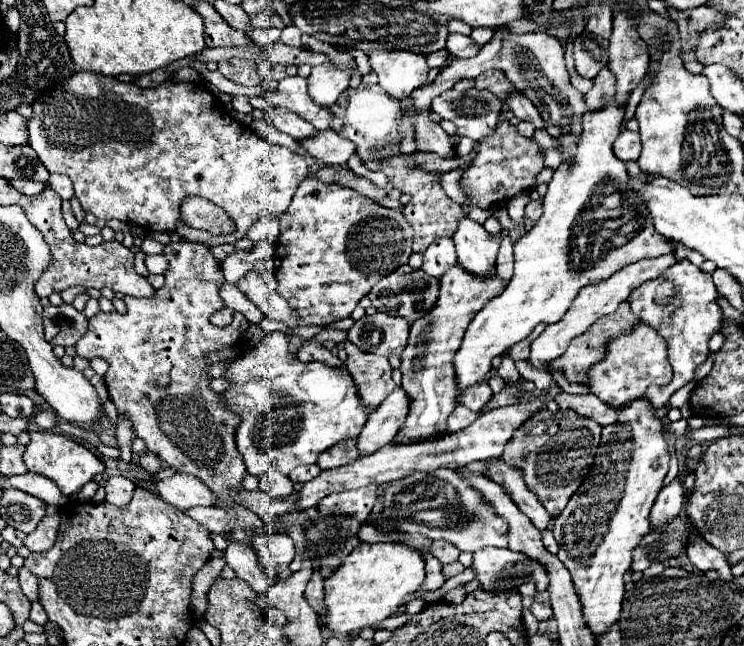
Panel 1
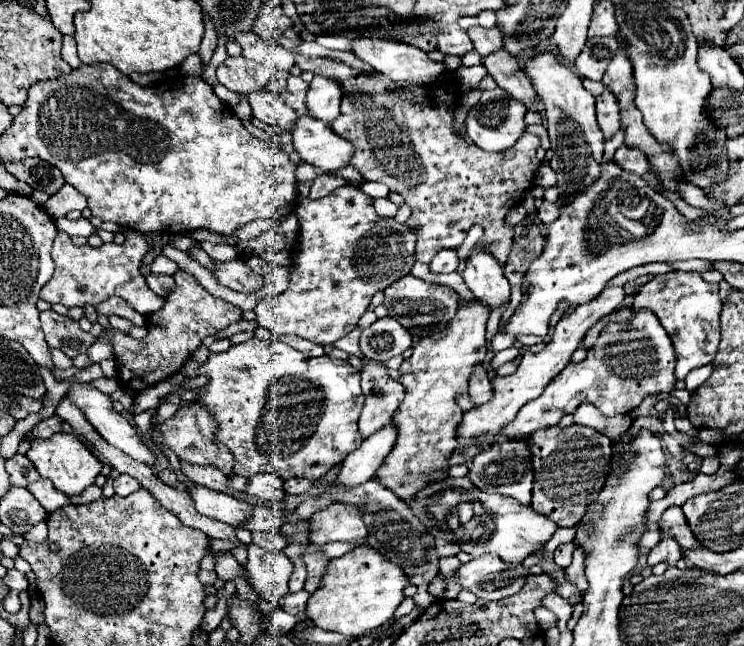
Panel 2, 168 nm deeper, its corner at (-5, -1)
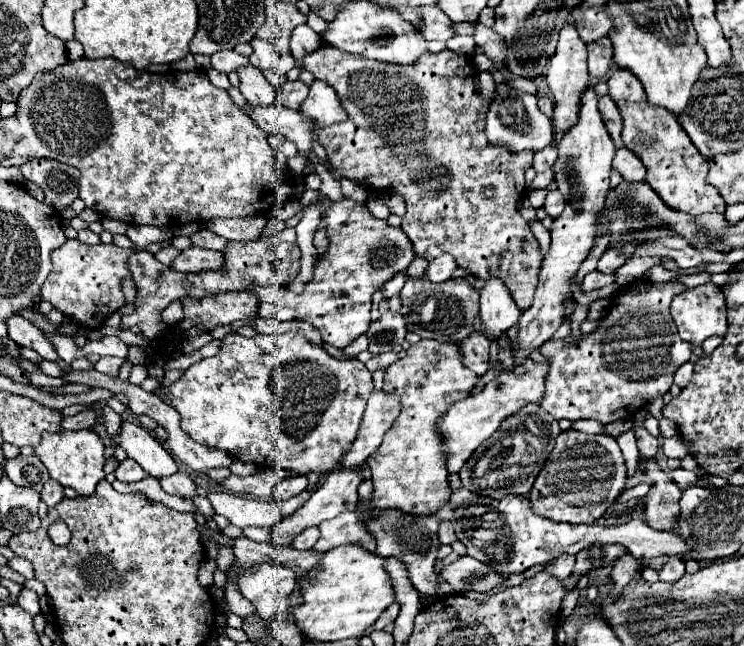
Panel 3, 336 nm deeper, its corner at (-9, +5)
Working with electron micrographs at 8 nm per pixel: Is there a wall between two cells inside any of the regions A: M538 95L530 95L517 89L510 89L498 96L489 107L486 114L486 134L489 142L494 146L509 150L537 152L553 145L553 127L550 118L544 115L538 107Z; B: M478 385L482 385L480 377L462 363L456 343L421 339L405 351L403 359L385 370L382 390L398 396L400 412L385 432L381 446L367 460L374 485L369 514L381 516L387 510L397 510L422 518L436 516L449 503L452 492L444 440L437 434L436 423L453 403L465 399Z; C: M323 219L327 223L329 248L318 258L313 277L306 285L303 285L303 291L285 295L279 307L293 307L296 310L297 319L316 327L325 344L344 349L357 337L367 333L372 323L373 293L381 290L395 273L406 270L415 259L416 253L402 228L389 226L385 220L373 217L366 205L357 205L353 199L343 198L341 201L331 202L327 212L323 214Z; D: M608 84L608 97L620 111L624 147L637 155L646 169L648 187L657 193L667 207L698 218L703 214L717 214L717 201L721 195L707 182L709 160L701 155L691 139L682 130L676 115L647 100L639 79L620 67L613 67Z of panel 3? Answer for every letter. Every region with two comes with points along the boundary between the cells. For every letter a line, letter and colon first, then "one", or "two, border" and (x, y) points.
A: one
B: one
C: one
D: one

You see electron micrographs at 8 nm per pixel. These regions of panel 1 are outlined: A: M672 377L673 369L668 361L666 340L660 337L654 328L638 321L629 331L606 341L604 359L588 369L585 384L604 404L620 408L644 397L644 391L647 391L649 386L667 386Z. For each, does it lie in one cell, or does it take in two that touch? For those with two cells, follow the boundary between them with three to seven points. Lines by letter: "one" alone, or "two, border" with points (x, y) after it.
A: one

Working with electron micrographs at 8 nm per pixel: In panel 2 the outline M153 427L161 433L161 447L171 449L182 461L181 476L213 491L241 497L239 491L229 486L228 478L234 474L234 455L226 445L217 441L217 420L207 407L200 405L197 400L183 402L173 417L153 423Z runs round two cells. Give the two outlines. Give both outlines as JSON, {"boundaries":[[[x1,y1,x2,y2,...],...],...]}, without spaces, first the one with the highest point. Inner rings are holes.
{"boundaries":[[[197,400,183,402,173,417,153,423,153,427,161,433,161,447,171,449,180,461,203,467,211,465,223,472,227,478,234,474,234,455,216,438,217,420,210,410,200,405]],[[182,462,180,475,186,476,195,484,213,489,213,491,219,491,236,498,241,497,239,491,229,486,229,479,226,475,211,465,203,467]]]}

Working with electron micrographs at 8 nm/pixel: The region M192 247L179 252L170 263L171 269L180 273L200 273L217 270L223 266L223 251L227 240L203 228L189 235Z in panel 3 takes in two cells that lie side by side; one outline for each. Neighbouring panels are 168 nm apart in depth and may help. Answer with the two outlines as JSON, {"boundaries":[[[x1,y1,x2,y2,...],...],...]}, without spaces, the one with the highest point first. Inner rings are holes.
{"boundaries":[[[203,228,189,235,192,246,202,247,214,251,223,252,227,246,227,240,212,233,212,231]],[[192,246,180,251,170,263,170,267,180,273,200,273,200,271,217,270,223,266,223,262,222,252]]]}

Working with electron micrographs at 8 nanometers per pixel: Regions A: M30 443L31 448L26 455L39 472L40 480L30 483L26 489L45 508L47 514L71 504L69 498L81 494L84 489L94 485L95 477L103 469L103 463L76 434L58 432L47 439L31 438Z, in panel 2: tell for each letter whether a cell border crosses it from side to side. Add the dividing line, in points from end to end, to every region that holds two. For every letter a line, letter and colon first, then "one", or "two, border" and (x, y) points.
A: two, border (40, 478), (48, 479), (69, 497)

